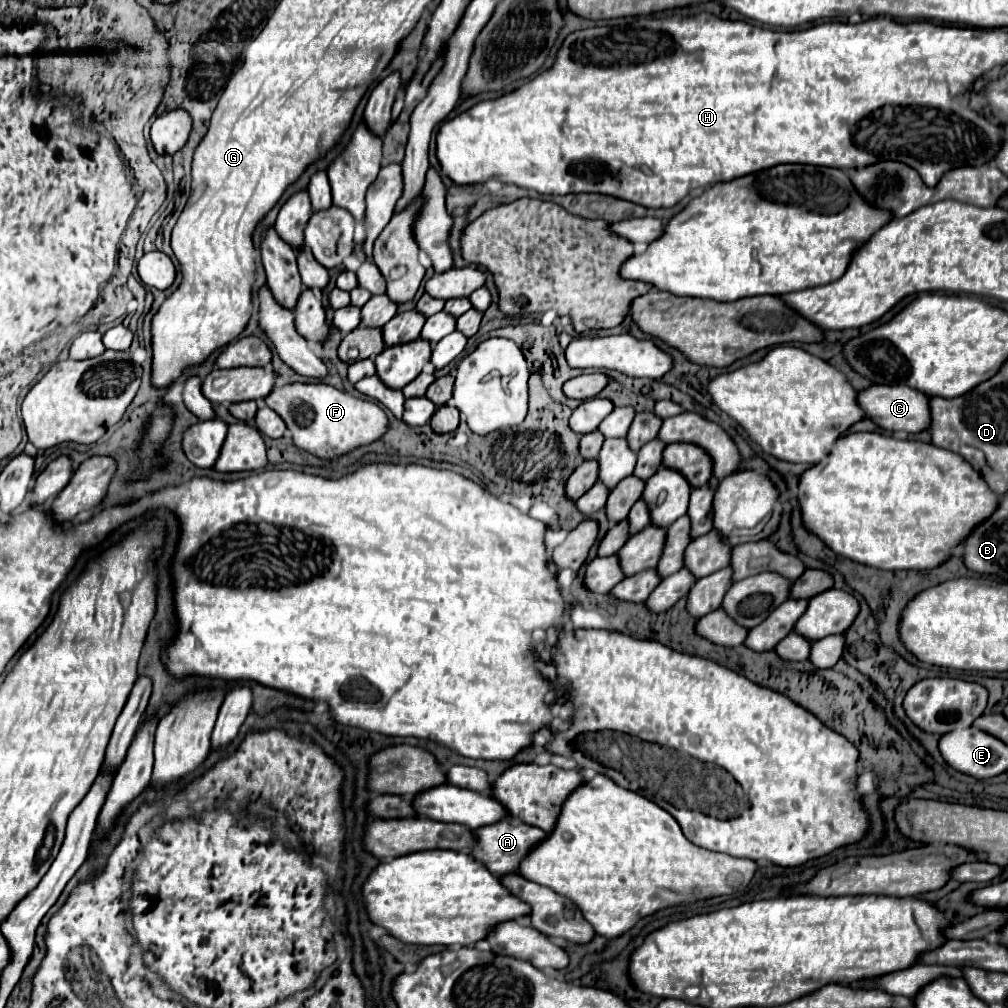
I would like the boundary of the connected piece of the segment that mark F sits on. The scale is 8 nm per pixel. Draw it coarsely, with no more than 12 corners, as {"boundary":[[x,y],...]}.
{"boundary":[[324,382],[264,400],[294,444],[340,458],[388,432],[368,400]]}

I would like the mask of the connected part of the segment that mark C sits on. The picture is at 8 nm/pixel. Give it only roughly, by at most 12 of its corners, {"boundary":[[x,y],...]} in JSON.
{"boundary":[[870,386],[862,410],[880,428],[930,428],[930,396],[914,388]]}

